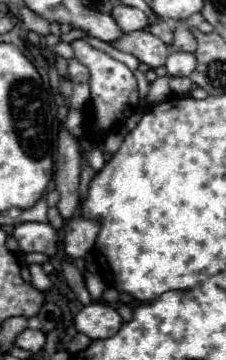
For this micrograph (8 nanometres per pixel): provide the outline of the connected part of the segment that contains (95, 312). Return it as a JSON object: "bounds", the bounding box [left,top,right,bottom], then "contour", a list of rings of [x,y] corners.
{"bounds":[74,301,122,339],"contour":[[[94,301],[78,311],[74,325],[80,333],[88,335],[90,339],[106,339],[120,329],[122,317],[112,305]]]}

